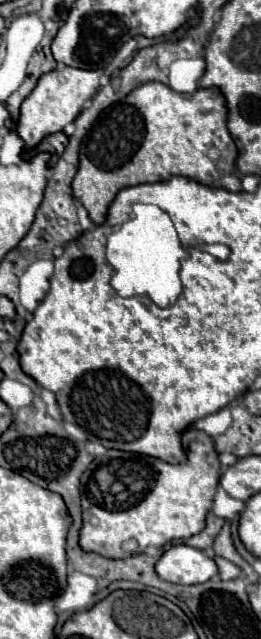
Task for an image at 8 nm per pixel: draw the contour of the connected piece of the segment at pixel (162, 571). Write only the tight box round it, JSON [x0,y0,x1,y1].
[156,544,218,584]

